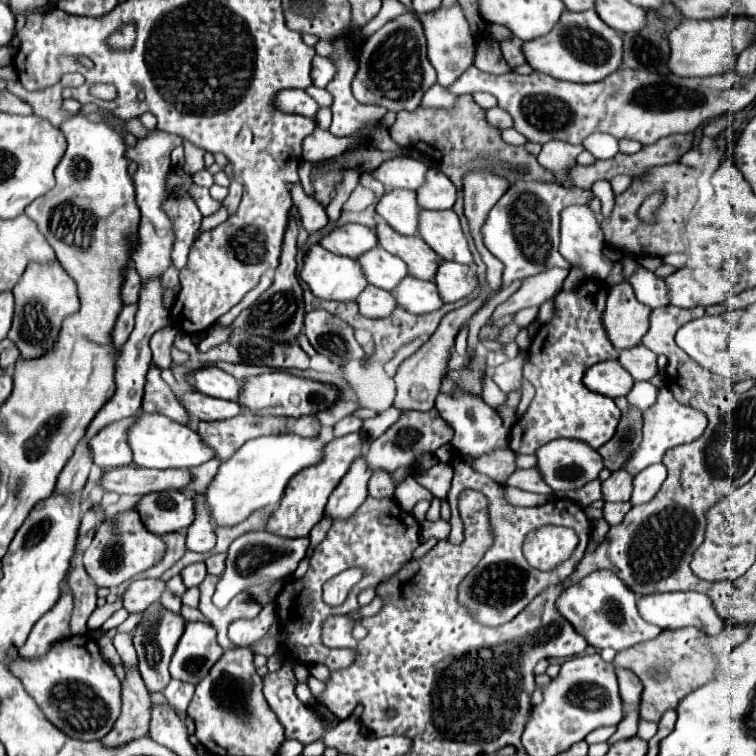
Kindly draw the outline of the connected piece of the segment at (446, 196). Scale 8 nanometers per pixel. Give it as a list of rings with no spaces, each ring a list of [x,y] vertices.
[[[430,169],[426,173],[424,187],[420,187],[416,195],[422,209],[452,209],[458,197],[458,189],[442,171]]]

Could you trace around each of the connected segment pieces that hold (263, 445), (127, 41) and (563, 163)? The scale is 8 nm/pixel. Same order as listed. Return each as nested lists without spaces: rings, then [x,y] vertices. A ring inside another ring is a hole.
[[[280,433],[280,435],[262,435],[248,443],[244,443],[232,459],[220,465],[216,479],[210,483],[206,491],[206,503],[210,509],[210,517],[218,525],[238,525],[250,513],[262,507],[276,507],[284,495],[290,479],[306,467],[318,465],[324,459],[326,441],[320,435],[300,437],[296,433]]]
[[[126,25],[124,29],[120,29],[112,39],[110,39],[110,43],[112,43],[112,47],[122,47],[122,49],[126,49],[126,47],[132,47],[132,43],[134,43],[134,27],[130,25]]]
[[[548,141],[546,145],[542,145],[538,163],[550,169],[552,173],[570,173],[570,169],[578,165],[576,157],[582,151],[584,151],[582,145],[570,145],[564,141]]]

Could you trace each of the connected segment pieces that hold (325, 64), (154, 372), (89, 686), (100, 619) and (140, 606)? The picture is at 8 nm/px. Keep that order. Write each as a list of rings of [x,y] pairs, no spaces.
[[[316,55],[314,63],[312,63],[312,79],[316,87],[326,87],[336,75],[336,65],[330,59],[324,59],[320,55]]]
[[[154,365],[148,371],[146,377],[146,391],[144,391],[144,401],[142,401],[142,411],[144,413],[158,413],[166,415],[182,425],[190,421],[186,409],[182,403],[176,399],[176,395],[170,391],[170,387],[160,379],[160,369]]]
[[[80,635],[62,639],[42,657],[16,657],[8,669],[22,681],[50,723],[68,737],[94,741],[102,739],[120,715],[120,679],[114,667],[102,659],[98,643],[94,641],[94,651],[88,651],[86,645],[88,639]]]
[[[118,599],[116,603],[106,603],[104,607],[96,607],[96,611],[90,615],[90,619],[88,619],[88,629],[90,631],[94,631],[94,629],[100,629],[102,627],[102,623],[114,613],[114,611],[118,611],[122,607],[122,599]]]
[[[142,579],[134,581],[128,591],[122,595],[124,607],[128,613],[134,611],[146,611],[152,603],[158,603],[162,593],[166,591],[166,583],[162,579]]]

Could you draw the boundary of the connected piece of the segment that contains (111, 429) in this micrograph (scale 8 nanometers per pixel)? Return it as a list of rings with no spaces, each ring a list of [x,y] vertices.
[[[136,417],[112,423],[94,435],[90,441],[90,451],[96,465],[110,469],[132,463],[132,449],[128,447],[128,427],[132,427],[132,423],[136,423]]]

